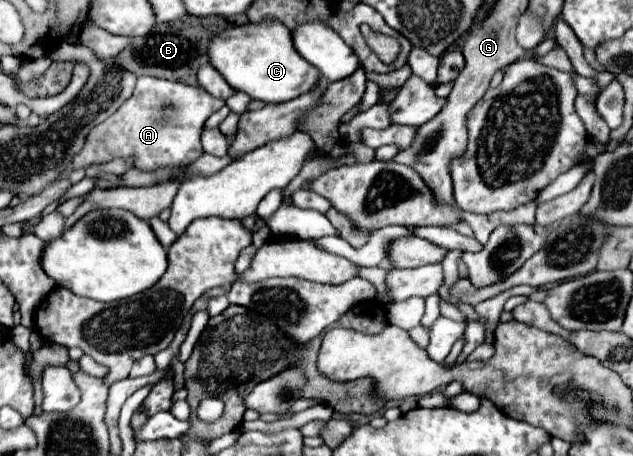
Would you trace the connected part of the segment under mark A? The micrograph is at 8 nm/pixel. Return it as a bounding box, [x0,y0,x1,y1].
[74,76,224,170]

